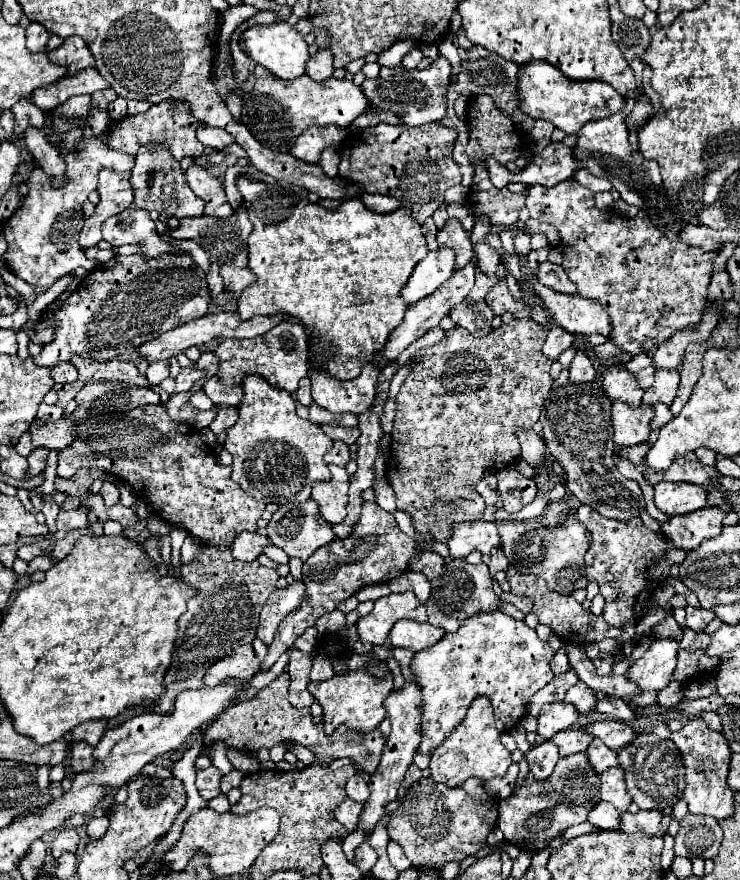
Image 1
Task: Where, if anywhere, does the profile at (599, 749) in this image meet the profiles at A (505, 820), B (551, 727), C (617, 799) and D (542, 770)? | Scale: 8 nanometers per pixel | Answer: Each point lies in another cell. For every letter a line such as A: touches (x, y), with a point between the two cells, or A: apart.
A: touches (590, 764)
B: apart
C: touches (608, 768)
D: apart

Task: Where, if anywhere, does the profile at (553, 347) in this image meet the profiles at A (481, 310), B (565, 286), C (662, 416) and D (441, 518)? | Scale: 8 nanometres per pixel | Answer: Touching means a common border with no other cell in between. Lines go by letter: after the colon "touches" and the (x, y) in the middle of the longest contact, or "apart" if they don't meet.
A: apart
B: apart
C: apart
D: touches (542, 346)

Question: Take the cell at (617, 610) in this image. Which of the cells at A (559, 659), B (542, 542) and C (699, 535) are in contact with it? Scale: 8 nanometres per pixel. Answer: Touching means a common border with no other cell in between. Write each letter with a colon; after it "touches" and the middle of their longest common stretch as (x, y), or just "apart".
A: apart
B: touches (588, 544)
C: touches (672, 542)

